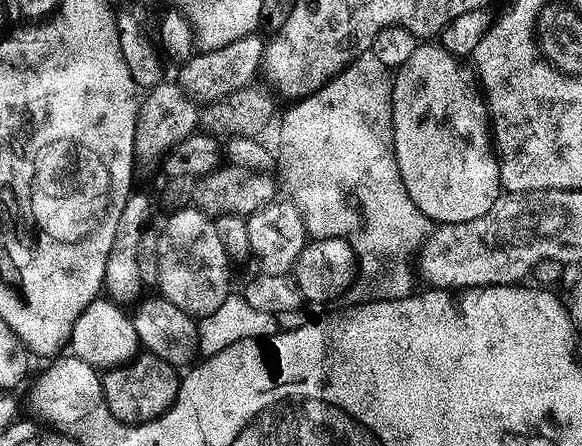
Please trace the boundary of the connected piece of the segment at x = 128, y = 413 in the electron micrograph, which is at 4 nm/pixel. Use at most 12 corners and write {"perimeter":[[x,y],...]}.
{"perimeter":[[142,352],[101,375],[116,420],[159,416],[178,394],[180,374]]}

